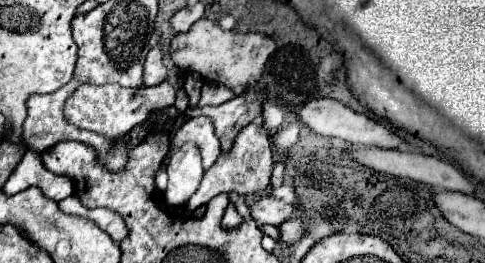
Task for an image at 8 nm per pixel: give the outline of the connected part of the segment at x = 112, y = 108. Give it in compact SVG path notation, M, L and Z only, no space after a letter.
M160 82L156 86L142 86L142 88L124 88L120 84L82 84L66 102L64 114L66 118L76 124L78 128L96 132L106 138L118 138L130 132L134 126L142 124L154 110L164 110L174 105L176 89L168 82Z

